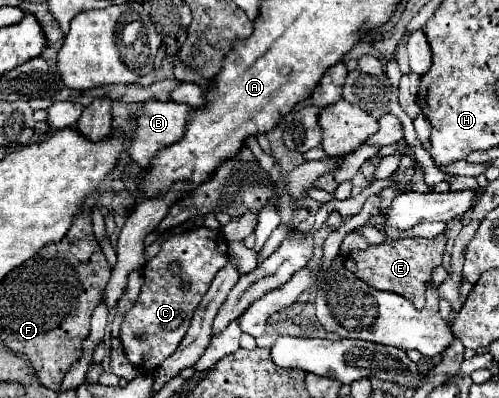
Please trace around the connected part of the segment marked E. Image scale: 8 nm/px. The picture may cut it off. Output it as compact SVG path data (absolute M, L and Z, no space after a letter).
M439 235L435 239L413 237L413 239L387 241L381 247L369 247L365 251L351 253L345 265L369 287L399 293L409 301L413 301L417 309L421 309L425 305L425 283L431 281L431 271L441 265L445 241L447 241L445 235Z

